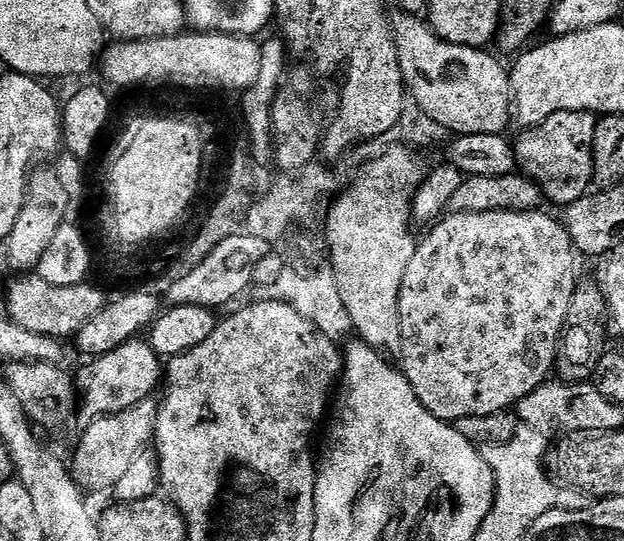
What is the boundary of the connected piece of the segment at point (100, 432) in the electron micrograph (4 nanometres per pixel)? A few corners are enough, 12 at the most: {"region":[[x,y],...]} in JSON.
{"region":[[149,398],[85,430],[70,471],[81,488],[115,489],[153,443]]}

